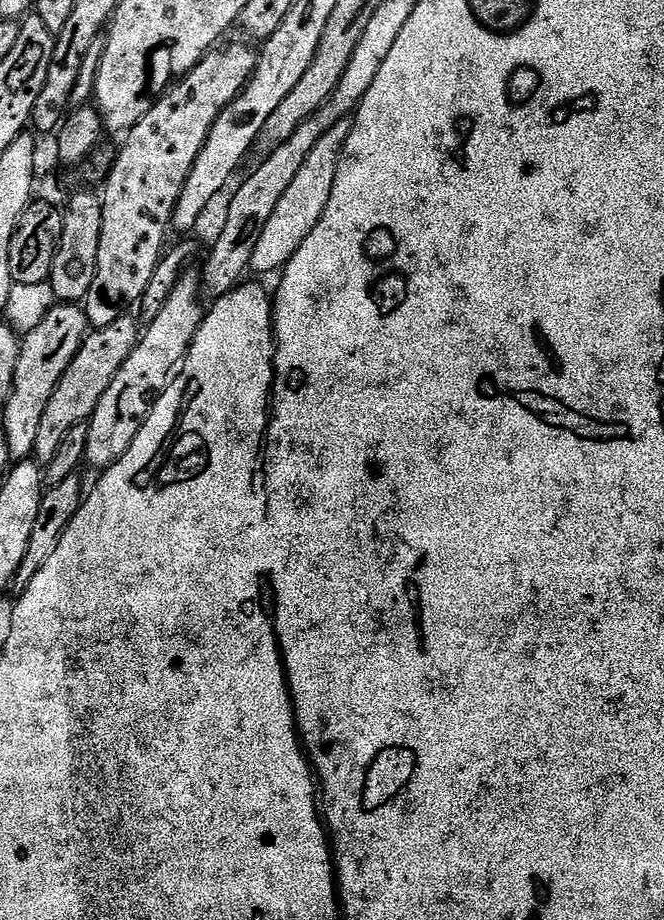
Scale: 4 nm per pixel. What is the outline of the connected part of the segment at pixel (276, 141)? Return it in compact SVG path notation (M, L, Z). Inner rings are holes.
M370 2L365 8L357 10L356 17L353 18L349 28L342 29L336 37L329 34L322 38L318 46L318 54L314 54L314 62L310 62L310 70L302 74L302 82L298 82L298 86L294 86L294 90L290 90L290 94L282 98L282 106L278 106L278 110L274 110L270 118L266 118L258 138L252 143L253 157L263 158L278 150L278 146L282 146L282 142L286 142L286 138L290 138L290 134L294 134L294 130L302 126L302 122L310 119L332 97L338 82L342 82L342 73L346 71L346 66L350 66L350 54L354 54L354 46L358 46L358 38L366 34L366 22L370 22L375 9L376 4Z

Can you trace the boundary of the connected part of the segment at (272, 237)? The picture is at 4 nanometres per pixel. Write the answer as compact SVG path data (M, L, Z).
M351 119L339 120L337 124L330 126L330 130L326 130L326 134L322 134L322 138L318 138L314 150L306 154L306 162L302 162L294 182L290 182L286 194L282 194L278 207L274 209L274 214L270 214L262 235L258 237L258 242L254 245L250 265L253 273L259 274L283 268L290 262L294 250L298 250L298 246L306 242L306 234L310 234L310 230L318 226L318 218L322 218L322 210L326 210L326 202L330 202L330 190L334 190L334 174L338 174L340 155L346 138L350 138L351 129Z

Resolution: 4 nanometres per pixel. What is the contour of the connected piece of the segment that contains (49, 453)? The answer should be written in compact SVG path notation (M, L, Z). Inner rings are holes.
M132 314L119 316L114 322L110 322L110 326L92 328L85 335L83 342L80 343L78 354L74 354L70 366L66 366L66 374L62 374L50 402L46 402L46 414L42 414L38 439L35 440L32 451L37 464L45 466L52 462L66 434L69 434L78 423L91 418L98 402L102 402L102 394L106 394L106 386L114 382L114 374L122 370L122 362L130 358L134 346L141 338L141 321L133 316Z

